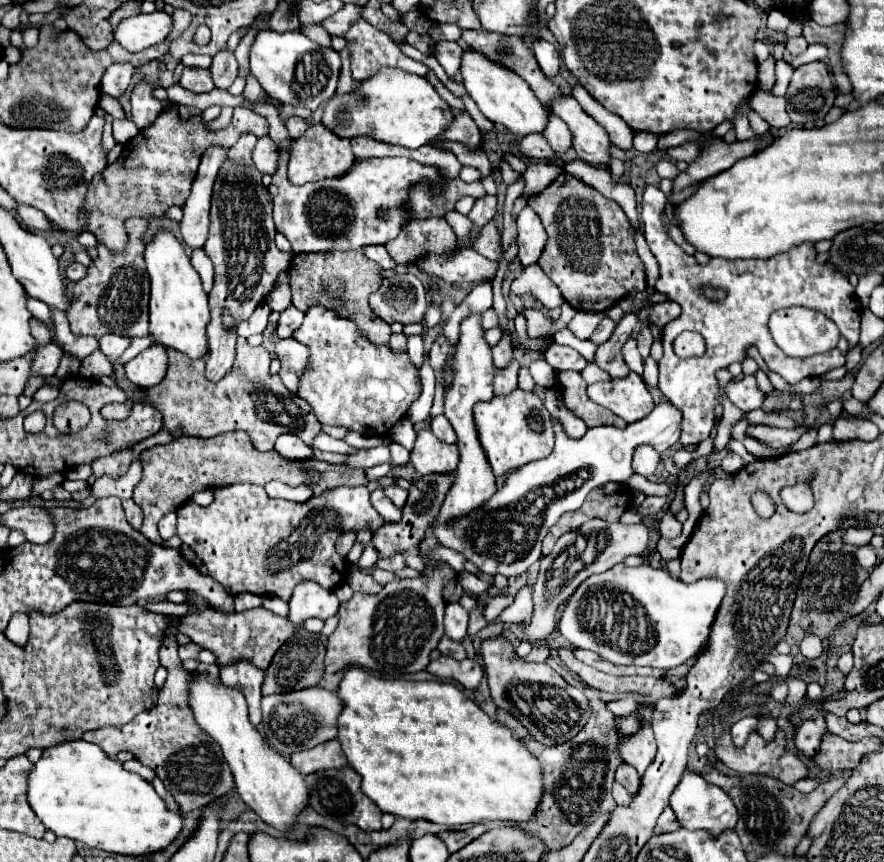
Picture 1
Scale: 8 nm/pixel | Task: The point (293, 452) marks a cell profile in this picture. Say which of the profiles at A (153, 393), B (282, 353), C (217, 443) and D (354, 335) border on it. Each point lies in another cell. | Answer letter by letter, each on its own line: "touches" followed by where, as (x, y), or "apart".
A: touches (291, 433)
B: apart
C: touches (288, 460)
D: apart

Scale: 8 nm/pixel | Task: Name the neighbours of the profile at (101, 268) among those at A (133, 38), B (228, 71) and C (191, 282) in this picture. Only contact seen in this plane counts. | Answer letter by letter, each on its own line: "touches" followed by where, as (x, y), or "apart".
A: apart
B: apart
C: touches (149, 288)

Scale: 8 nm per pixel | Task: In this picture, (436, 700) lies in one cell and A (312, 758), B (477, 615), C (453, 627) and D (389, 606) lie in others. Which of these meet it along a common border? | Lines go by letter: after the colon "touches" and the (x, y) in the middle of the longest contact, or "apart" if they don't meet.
A: touches (342, 751)
B: apart
C: apart
D: touches (362, 668)

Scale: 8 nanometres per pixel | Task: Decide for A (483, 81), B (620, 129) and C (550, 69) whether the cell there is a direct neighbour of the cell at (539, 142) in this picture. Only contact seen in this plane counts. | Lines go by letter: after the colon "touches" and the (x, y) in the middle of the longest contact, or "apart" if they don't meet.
A: touches (530, 134)
B: apart
C: apart

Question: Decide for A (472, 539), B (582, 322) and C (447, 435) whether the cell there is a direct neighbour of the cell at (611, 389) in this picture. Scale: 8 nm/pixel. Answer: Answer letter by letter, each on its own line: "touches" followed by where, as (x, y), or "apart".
A: touches (644, 416)
B: apart
C: apart

